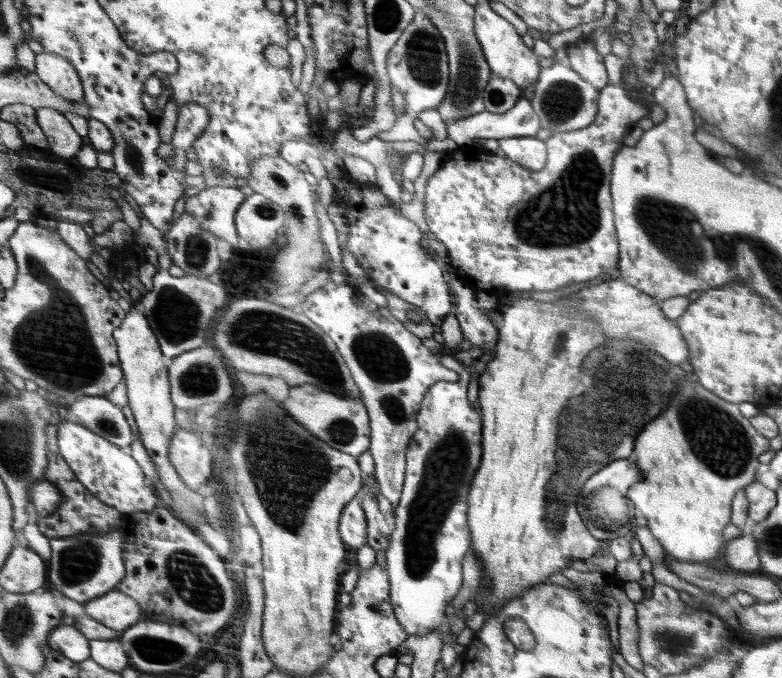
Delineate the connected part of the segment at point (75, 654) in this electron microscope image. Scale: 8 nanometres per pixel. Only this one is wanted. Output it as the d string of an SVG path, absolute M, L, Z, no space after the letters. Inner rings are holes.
M62 625L49 638L49 645L76 662L93 658L93 643L76 625Z

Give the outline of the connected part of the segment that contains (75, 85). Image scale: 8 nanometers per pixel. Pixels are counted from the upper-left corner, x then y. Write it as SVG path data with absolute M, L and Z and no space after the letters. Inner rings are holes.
M44 52L38 56L36 72L64 98L74 102L85 100L85 86L81 74L70 59Z

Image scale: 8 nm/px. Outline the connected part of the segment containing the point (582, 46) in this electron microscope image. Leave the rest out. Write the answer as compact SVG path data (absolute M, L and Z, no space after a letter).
M581 39L579 42L566 47L568 65L577 71L586 82L596 86L598 90L609 84L607 70L604 66L604 57L596 51L590 39Z

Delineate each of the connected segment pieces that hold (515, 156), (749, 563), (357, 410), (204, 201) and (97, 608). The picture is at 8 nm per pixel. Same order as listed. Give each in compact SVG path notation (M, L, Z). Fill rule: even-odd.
M519 136L500 138L499 142L504 156L521 164L525 169L538 171L545 168L548 157L548 143L536 136Z
M751 534L741 535L735 540L726 543L724 562L730 566L730 570L749 573L761 568L760 554L757 551L758 540Z
M310 384L290 388L290 394L287 396L282 406L286 406L286 412L290 417L328 446L358 459L362 452L368 450L368 444L372 444L370 440L372 425L369 423L369 412L366 411L362 399L342 398Z
M235 185L204 186L197 196L187 199L185 211L197 218L203 230L238 248L242 244L237 234L236 214L245 198L244 192Z
M118 588L96 600L87 602L85 608L86 613L92 618L120 632L128 630L142 620L141 604Z

